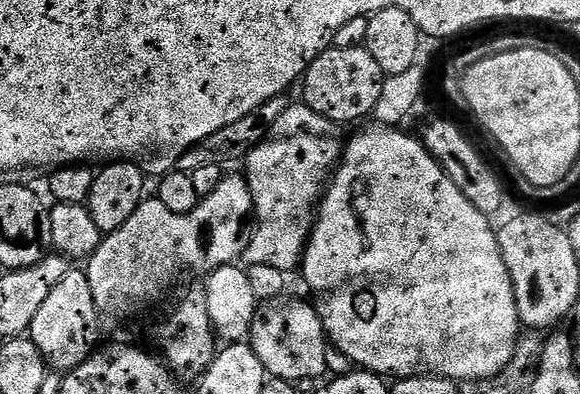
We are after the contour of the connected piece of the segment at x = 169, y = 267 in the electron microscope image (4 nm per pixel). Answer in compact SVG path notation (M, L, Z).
M226 176L210 196L200 199L200 203L189 214L170 212L155 196L145 197L140 207L118 228L118 232L103 235L100 246L87 259L85 274L90 283L90 292L94 292L96 311L105 323L124 322L135 316L139 310L156 302L172 286L172 281L183 270L193 270L196 274L207 276L213 270L239 263L243 259L254 229L254 200L244 176L232 178Z

